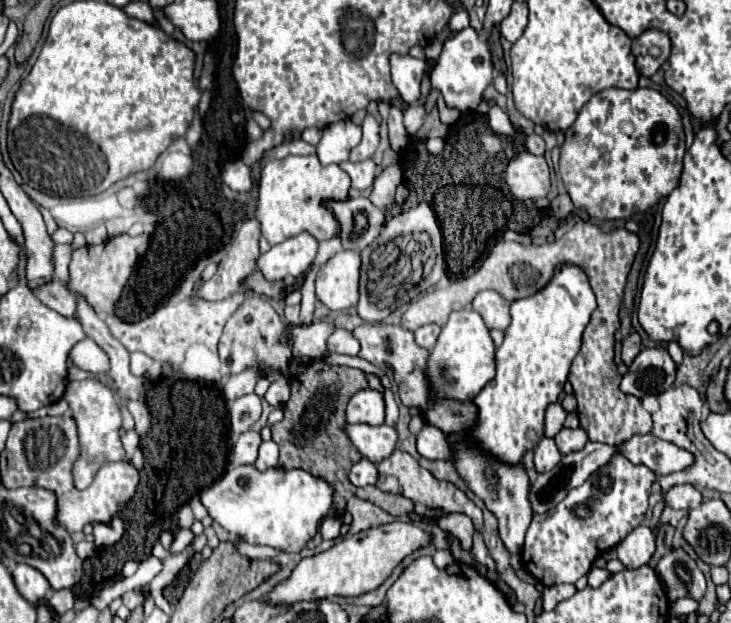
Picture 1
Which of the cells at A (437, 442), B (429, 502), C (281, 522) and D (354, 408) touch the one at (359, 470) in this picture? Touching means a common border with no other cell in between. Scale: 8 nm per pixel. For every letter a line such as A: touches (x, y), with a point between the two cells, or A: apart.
A: apart
B: touches (377, 473)
C: apart
D: apart

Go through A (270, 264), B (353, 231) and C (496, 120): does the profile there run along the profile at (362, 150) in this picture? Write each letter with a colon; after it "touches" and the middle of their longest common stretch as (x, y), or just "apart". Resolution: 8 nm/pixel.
A: apart
B: apart
C: apart

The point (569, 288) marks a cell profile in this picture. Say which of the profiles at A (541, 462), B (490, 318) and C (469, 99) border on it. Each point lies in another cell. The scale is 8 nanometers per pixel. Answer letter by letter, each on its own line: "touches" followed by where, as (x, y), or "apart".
A: touches (538, 442)
B: touches (510, 317)
C: apart

